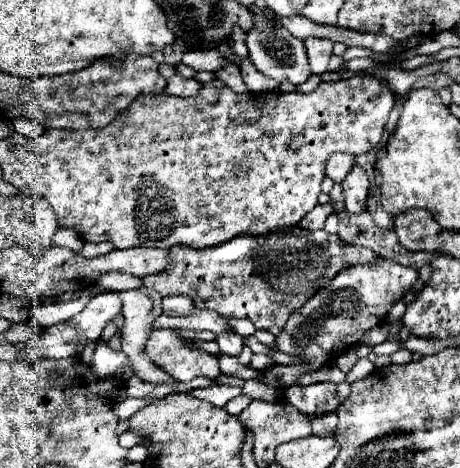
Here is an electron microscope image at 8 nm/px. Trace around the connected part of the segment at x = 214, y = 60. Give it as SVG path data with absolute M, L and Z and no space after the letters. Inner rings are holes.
M203 50L203 52L185 52L181 58L183 64L195 68L195 70L211 70L217 72L221 70L229 60L219 52L219 50Z

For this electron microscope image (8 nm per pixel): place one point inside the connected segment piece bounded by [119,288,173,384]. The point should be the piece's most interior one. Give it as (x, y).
(140, 310)

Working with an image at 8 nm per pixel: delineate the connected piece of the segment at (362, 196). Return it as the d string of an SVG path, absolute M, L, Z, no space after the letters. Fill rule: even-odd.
M355 166L347 174L347 180L341 186L345 196L345 210L351 214L361 214L367 208L367 198L369 198L369 178L365 170Z

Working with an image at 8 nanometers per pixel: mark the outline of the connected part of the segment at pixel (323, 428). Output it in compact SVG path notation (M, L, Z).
M323 416L323 420L311 422L315 428L315 436L333 436L337 430L337 416Z

